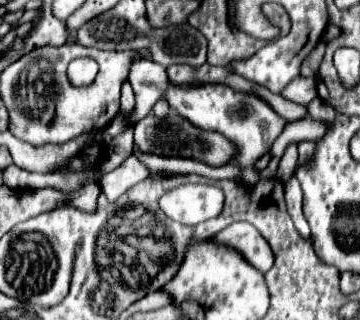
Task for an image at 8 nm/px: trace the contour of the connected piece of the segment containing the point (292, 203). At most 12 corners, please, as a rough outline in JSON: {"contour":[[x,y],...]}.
{"contour":[[295,176],[285,182],[287,212],[297,232],[309,240],[301,210],[303,192]]}

